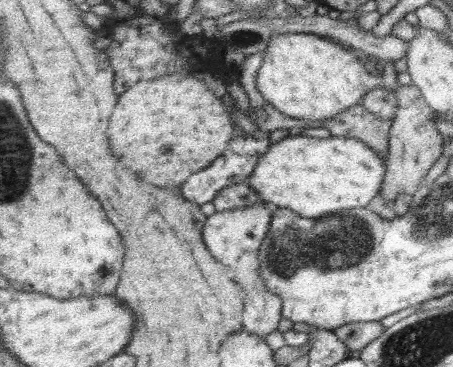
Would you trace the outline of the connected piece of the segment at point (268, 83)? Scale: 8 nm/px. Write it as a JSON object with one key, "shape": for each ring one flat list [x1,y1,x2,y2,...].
{"shape":[[312,33,275,35,265,51,257,88,277,110,296,120,328,122,342,116,342,112,362,105,375,88,397,92,403,85,394,61,385,65,384,73,378,74,366,68,360,53,345,44,332,42,331,38]]}

